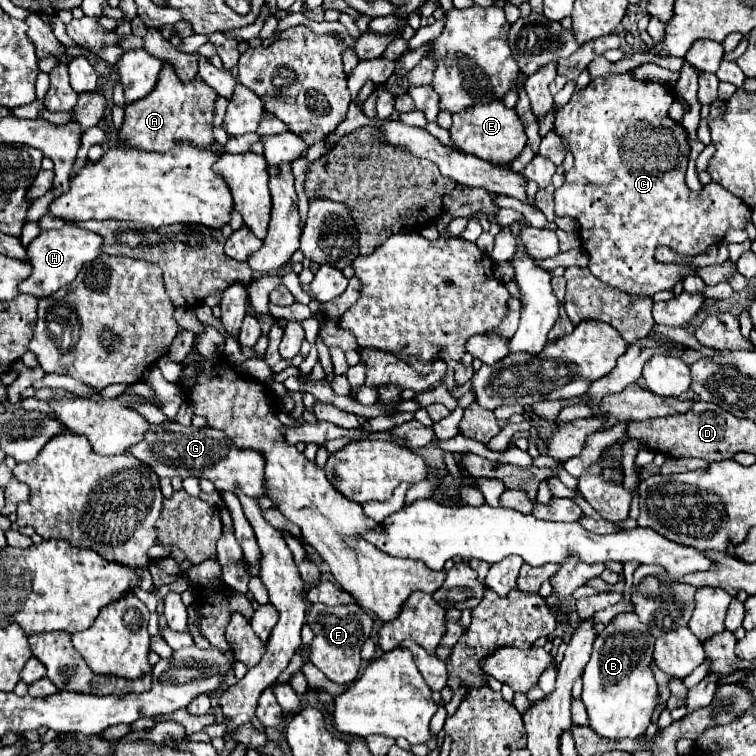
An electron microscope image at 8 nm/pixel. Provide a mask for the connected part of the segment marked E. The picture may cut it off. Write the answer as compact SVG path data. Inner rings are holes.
M500 100L456 112L450 134L458 150L492 162L512 162L524 150L528 140L524 134L524 124L520 122L516 110L506 108Z

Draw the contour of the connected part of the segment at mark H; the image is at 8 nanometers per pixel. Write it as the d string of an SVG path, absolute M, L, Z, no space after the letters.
M64 224L60 230L42 230L30 244L28 244L28 254L26 260L32 264L32 274L20 282L18 292L30 294L36 298L48 298L48 294L54 294L72 278L76 278L78 270L86 264L92 262L102 254L102 236L96 232L84 230L76 224Z

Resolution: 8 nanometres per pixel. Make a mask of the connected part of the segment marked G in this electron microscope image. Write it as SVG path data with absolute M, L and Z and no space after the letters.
M166 422L162 426L152 426L148 438L130 448L130 454L148 464L160 478L188 478L206 476L214 482L218 492L234 492L236 486L248 496L262 498L264 494L264 456L254 450L236 450L228 436L216 428L196 428L180 426L176 422Z

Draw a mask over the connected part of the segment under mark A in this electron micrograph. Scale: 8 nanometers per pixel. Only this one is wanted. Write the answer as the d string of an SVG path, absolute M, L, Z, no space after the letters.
M164 64L156 88L142 100L126 106L126 118L120 132L120 140L128 148L146 152L168 152L174 142L190 142L196 148L208 148L212 144L212 116L214 116L216 92L202 80L180 82L170 64Z

